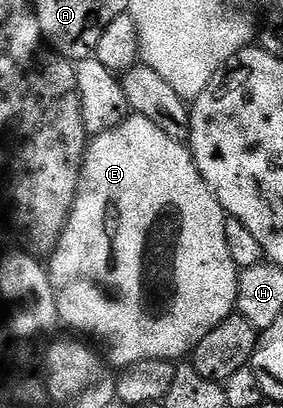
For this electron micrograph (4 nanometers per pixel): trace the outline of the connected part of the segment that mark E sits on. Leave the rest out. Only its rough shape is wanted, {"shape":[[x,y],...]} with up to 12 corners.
{"shape":[[130,114],[91,137],[46,260],[116,370],[236,312],[225,210]]}

